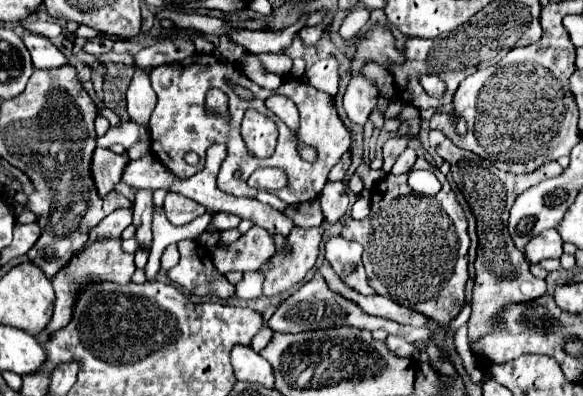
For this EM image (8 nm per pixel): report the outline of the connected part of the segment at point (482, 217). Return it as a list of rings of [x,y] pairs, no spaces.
[[[430,131],[430,147],[452,165],[454,183],[466,197],[466,201],[476,217],[478,249],[476,249],[476,261],[474,261],[476,279],[474,279],[472,303],[470,303],[472,315],[468,321],[468,325],[470,325],[468,337],[480,337],[480,333],[490,333],[488,323],[500,307],[518,303],[518,301],[530,301],[530,299],[536,299],[546,293],[546,281],[538,279],[530,273],[530,263],[524,257],[524,251],[516,249],[516,245],[508,233],[508,213],[510,213],[512,203],[524,189],[528,189],[544,179],[558,177],[562,173],[562,167],[556,161],[552,161],[528,175],[514,175],[514,173],[498,171],[492,165],[492,161],[456,147],[450,139],[444,137],[442,131]]]

